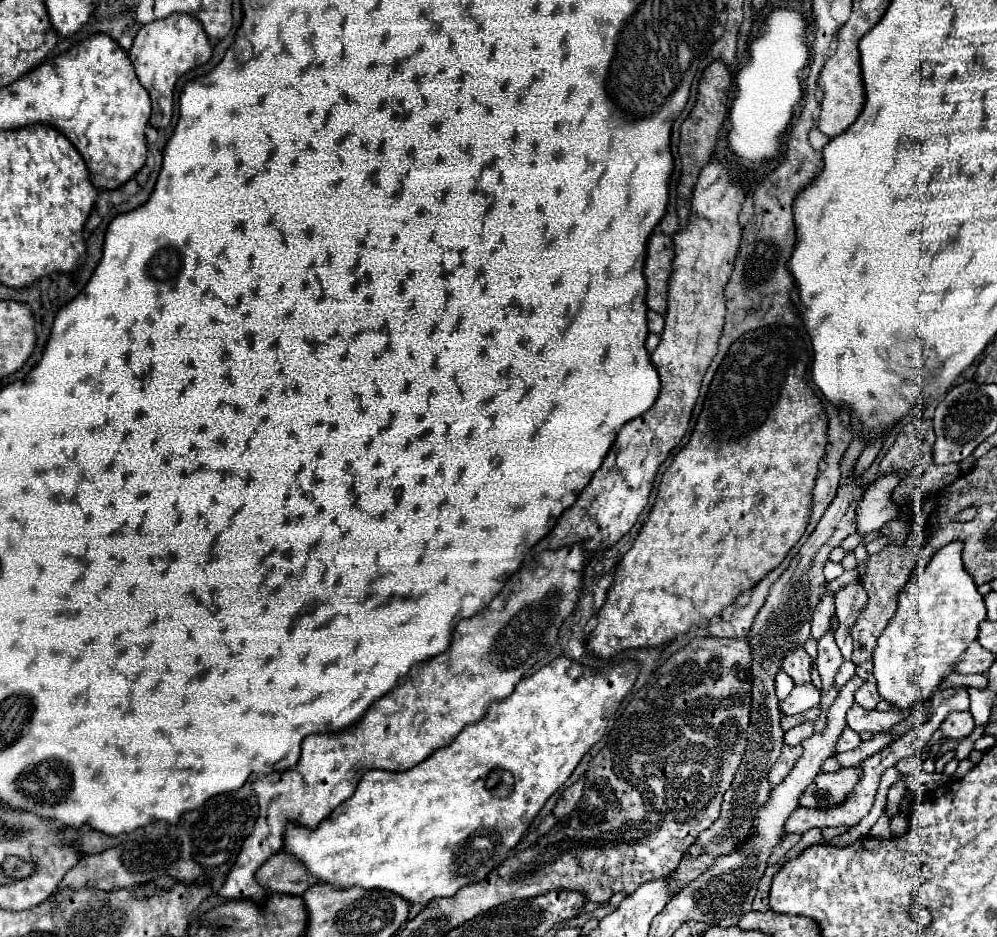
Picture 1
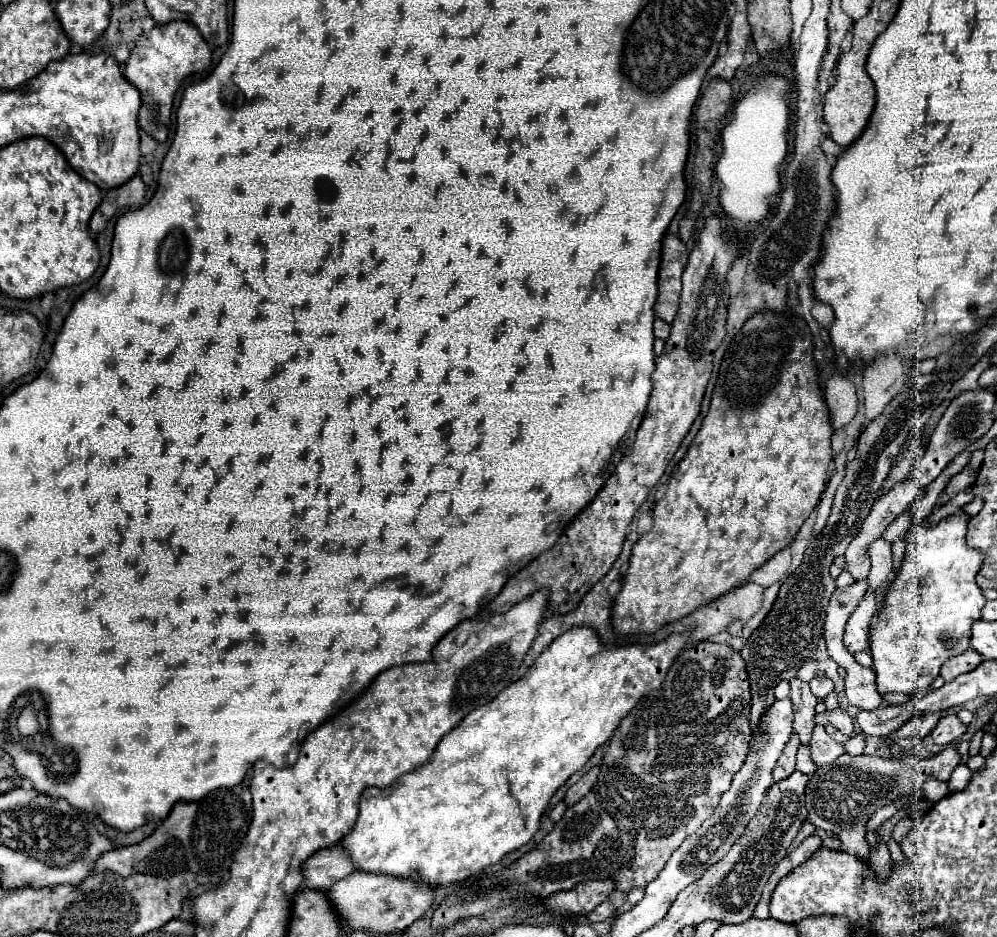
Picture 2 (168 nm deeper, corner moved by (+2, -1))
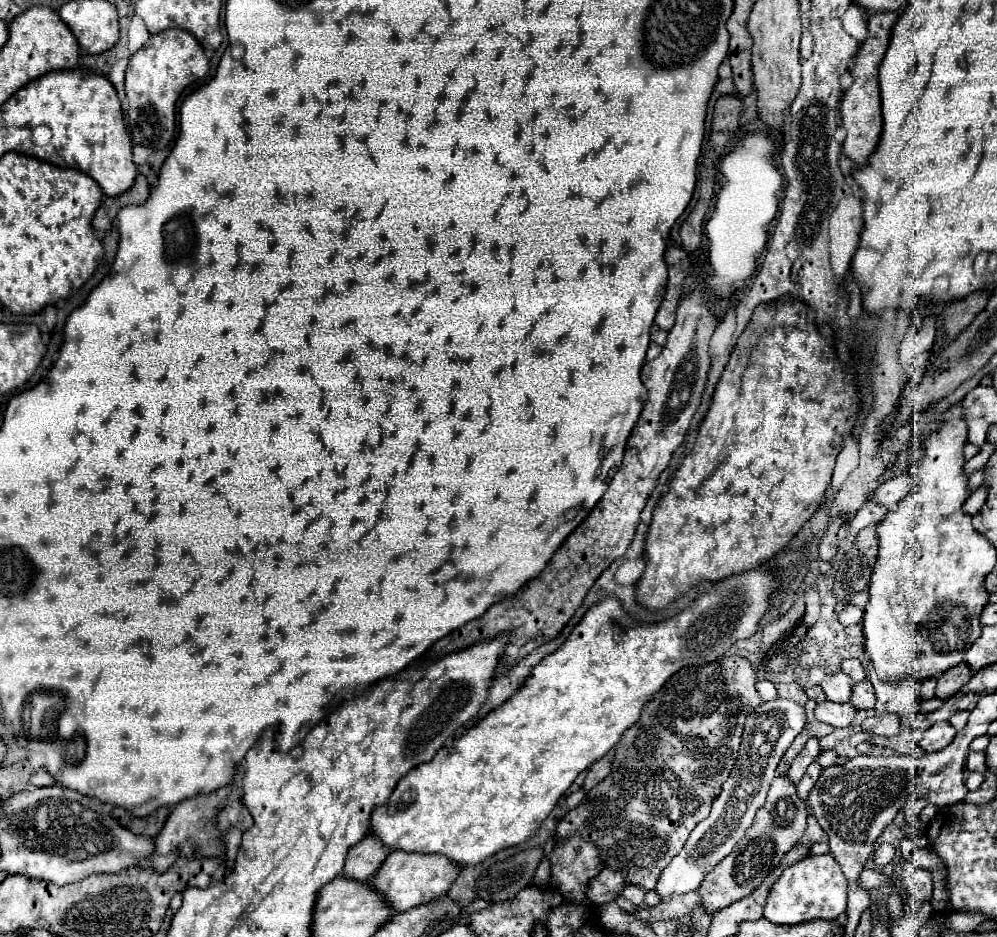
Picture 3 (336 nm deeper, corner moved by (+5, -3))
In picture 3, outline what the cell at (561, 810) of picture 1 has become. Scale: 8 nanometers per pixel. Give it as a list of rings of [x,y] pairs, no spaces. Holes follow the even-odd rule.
[[[609,751],[607,755],[603,755],[601,759],[597,759],[597,761],[589,767],[589,773],[587,773],[585,781],[583,781],[583,791],[589,791],[589,789],[595,787],[599,781],[603,781],[605,775],[609,775],[609,767],[611,767],[613,755],[615,755],[615,751]]]

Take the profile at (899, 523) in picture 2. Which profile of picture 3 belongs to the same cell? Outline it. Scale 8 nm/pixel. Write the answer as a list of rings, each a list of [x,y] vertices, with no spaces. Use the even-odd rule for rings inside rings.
[[[867,679],[855,683],[851,687],[849,703],[857,709],[873,709],[875,707],[875,689],[873,689],[873,685]]]

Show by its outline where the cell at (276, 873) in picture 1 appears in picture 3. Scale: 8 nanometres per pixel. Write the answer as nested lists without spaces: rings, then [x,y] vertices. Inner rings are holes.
[[[365,837],[349,849],[341,875],[347,879],[365,881],[369,879],[369,875],[373,875],[373,871],[377,871],[377,867],[385,861],[387,855],[389,851],[385,851],[381,843],[377,843],[373,837]]]

